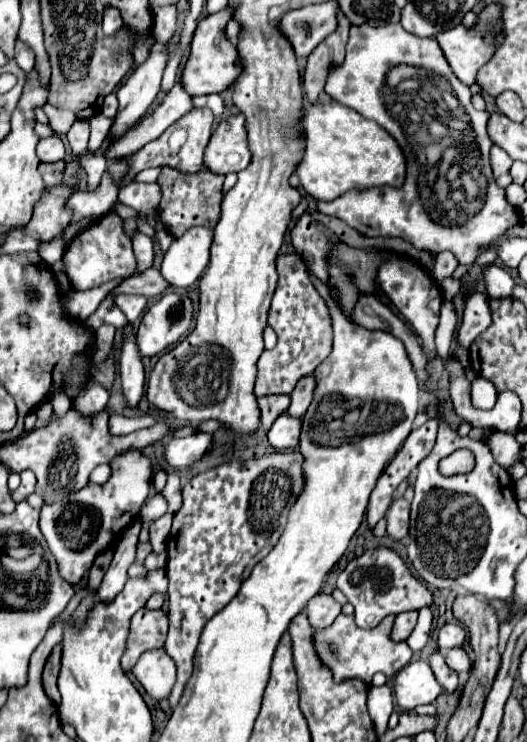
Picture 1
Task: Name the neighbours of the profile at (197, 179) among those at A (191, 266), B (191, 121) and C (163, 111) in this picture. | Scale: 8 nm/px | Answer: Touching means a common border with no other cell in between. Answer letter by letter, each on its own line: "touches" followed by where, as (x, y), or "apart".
A: touches (193, 227)
B: touches (181, 171)
C: apart

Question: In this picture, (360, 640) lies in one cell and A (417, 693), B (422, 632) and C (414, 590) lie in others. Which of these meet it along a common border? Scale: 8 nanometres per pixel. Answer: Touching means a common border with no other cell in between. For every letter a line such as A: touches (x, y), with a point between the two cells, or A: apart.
A: touches (402, 668)
B: touches (410, 634)
C: touches (382, 619)

